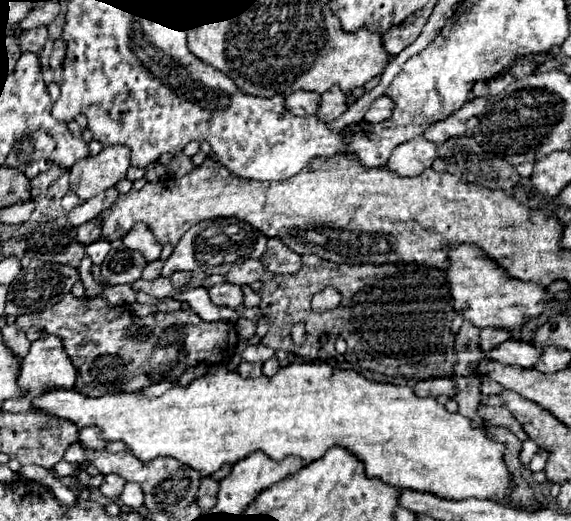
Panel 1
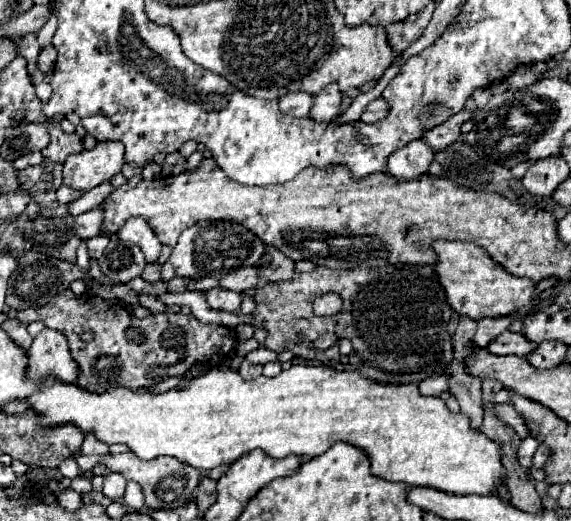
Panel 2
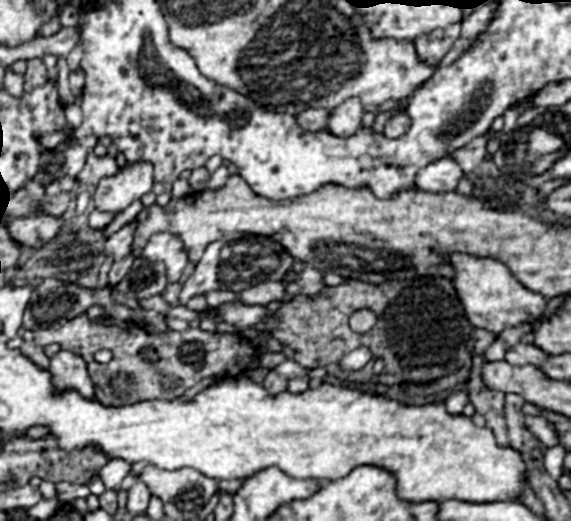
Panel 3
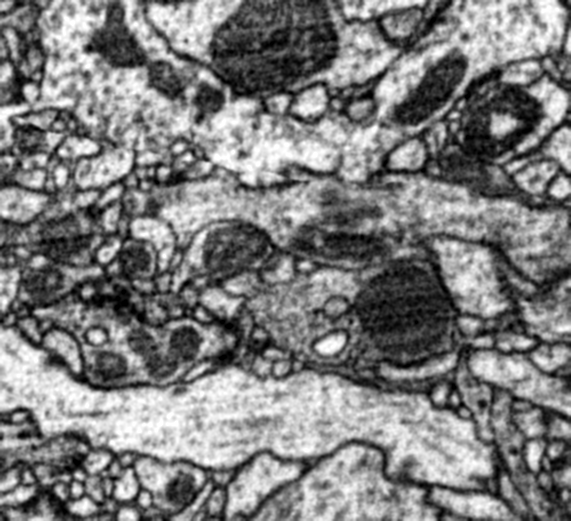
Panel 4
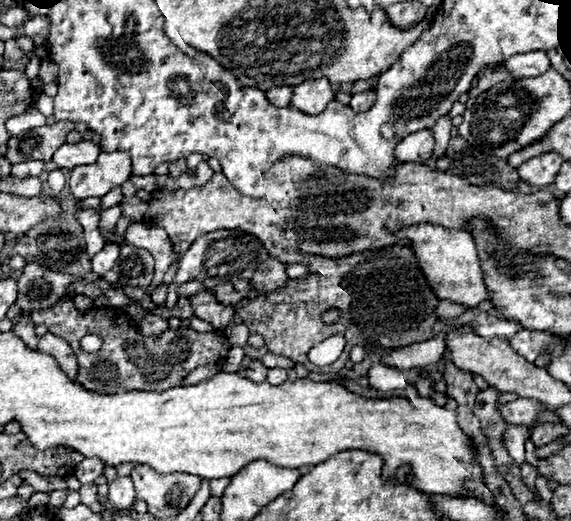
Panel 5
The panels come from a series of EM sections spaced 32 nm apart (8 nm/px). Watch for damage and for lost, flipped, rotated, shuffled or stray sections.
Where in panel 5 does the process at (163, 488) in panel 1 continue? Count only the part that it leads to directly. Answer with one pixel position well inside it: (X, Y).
(168, 495)

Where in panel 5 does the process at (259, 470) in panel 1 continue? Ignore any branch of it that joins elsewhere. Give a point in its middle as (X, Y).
(257, 486)

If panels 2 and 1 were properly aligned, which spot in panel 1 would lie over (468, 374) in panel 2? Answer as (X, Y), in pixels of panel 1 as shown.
(467, 379)

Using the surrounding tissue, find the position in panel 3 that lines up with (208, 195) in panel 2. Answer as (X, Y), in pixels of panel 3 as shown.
(234, 208)

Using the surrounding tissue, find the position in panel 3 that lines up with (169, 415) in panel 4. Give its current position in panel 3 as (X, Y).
(177, 425)

